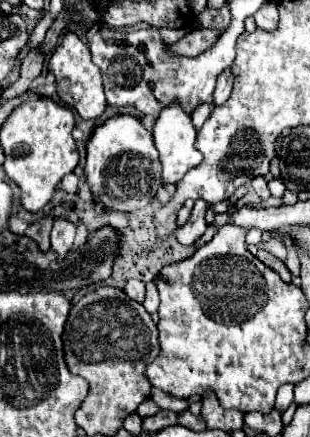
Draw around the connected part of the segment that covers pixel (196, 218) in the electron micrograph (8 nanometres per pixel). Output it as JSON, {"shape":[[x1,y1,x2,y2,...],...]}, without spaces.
{"shape":[[196,200,192,214,188,218,188,222,184,226,176,228,176,238,180,244,184,246,192,246,204,232,206,232,206,212,212,210,212,204,208,204,206,200]]}

